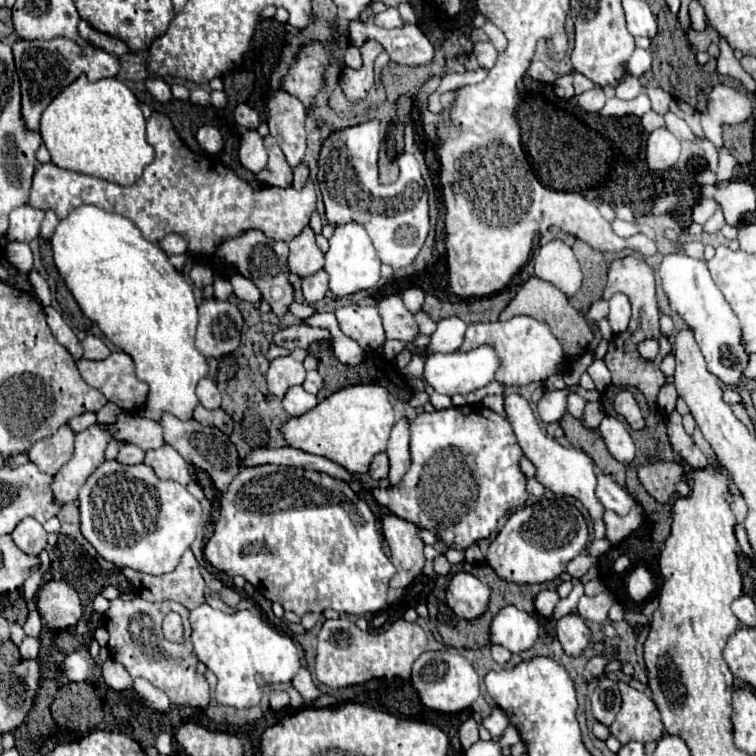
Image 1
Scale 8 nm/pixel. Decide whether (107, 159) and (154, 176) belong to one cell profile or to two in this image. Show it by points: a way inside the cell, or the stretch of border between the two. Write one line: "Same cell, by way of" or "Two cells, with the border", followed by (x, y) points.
Two cells, with the border (84, 174), (118, 183), (119, 185), (133, 185), (133, 183), (136, 183), (141, 178), (145, 167), (150, 165), (154, 159), (154, 149), (151, 146)

